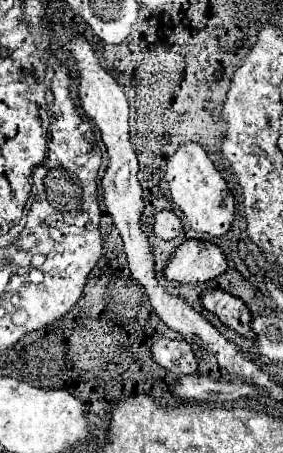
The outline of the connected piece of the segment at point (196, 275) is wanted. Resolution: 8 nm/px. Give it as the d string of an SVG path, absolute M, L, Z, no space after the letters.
M187 240L171 252L163 272L169 280L193 284L207 282L219 276L225 268L225 254L219 246L203 240Z

